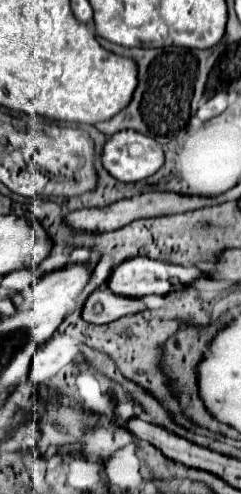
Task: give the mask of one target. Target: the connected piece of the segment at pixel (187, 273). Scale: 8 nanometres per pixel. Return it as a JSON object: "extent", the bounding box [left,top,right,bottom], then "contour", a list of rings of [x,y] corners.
{"extent":[106,256,202,298],"contour":[[[138,256],[138,258],[130,258],[130,260],[124,260],[122,264],[118,264],[112,270],[112,274],[108,276],[106,284],[114,294],[140,298],[140,296],[146,296],[146,294],[162,296],[162,294],[168,294],[172,290],[182,290],[190,280],[200,278],[200,276],[202,276],[202,272],[194,266],[192,268],[182,268],[182,266],[166,264],[166,262],[160,262],[160,260],[150,260],[146,256]]]}

